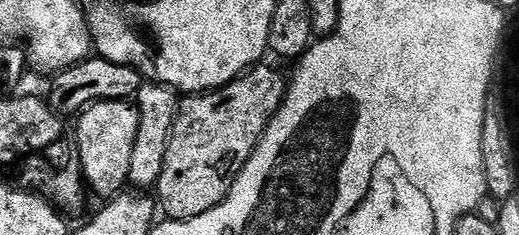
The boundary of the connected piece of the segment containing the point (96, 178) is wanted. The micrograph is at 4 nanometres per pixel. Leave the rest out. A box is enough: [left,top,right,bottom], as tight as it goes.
[76,101,139,199]

